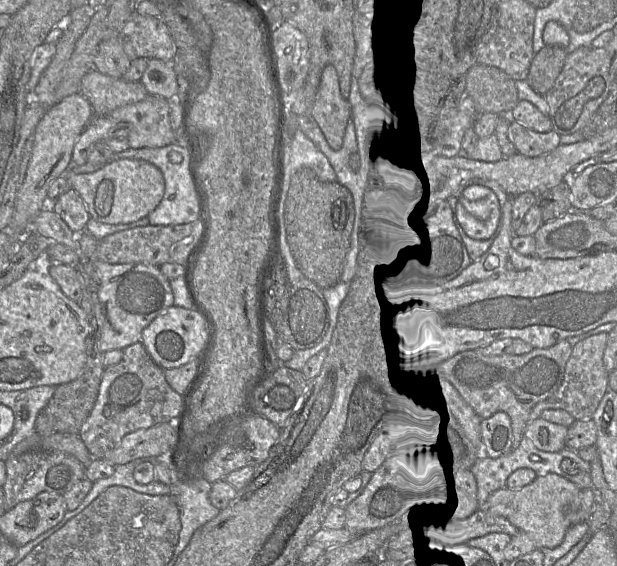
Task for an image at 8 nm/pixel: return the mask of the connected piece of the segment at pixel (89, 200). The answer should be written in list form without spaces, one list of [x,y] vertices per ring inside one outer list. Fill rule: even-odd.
[[[115,160],[92,173],[75,174],[70,170],[63,176],[81,196],[90,218],[111,225],[129,224],[147,217],[159,205],[165,191],[162,172],[143,160]]]

